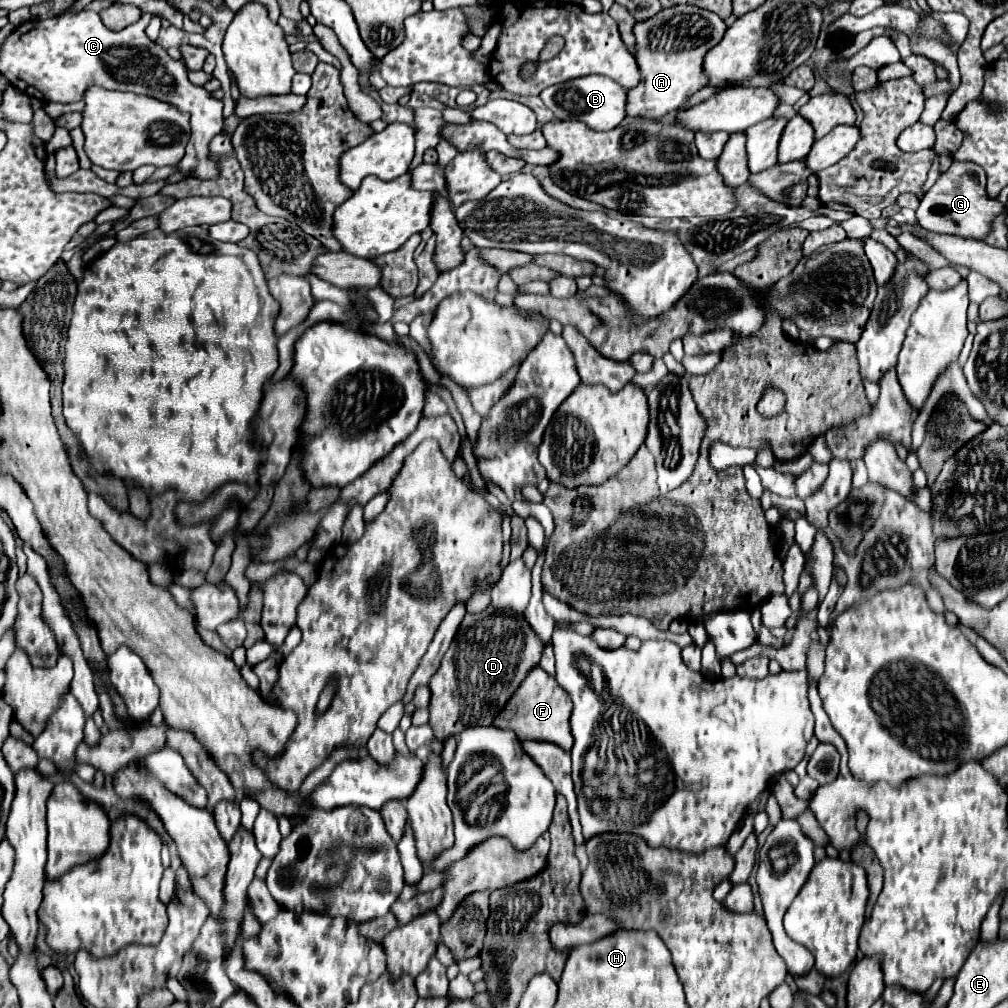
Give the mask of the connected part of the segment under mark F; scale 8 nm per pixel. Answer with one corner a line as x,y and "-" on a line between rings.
535,666
531,674
521,682
519,690
509,698
507,706
499,712
495,718
497,728
511,728
519,736
519,740
547,740
555,742
563,750
571,750
573,736
569,728
569,716
571,716
571,698
569,694
555,682
553,676
549,676
541,666

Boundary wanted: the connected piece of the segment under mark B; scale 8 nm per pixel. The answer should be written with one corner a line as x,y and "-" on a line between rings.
587,76
543,90
541,100
557,120
579,120
591,130
611,130
625,118
625,94
627,90
607,76

